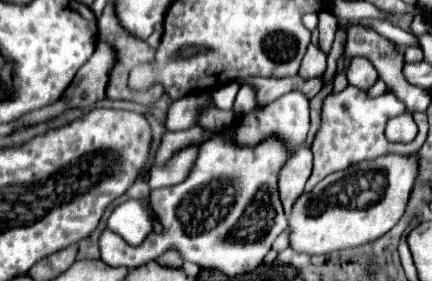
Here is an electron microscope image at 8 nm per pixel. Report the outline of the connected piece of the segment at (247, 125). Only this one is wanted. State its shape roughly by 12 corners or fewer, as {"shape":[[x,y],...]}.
{"shape":[[289,92],[245,114],[237,144],[273,132],[291,150],[309,132],[309,98]]}

